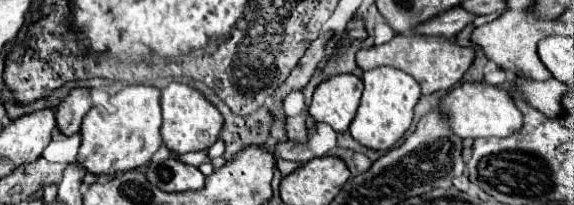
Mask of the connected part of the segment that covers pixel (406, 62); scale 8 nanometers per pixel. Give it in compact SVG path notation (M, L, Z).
M397 35L395 39L391 39L385 45L371 47L371 49L359 49L357 51L357 65L363 71L383 67L383 65L401 69L401 71L409 73L411 77L415 77L415 81L419 81L423 95L431 95L435 91L447 91L455 83L459 83L463 79L465 71L469 69L469 65L473 63L473 57L475 57L475 51L471 47L459 47L453 41L441 43L439 37L427 37L427 35L405 37L405 35Z

